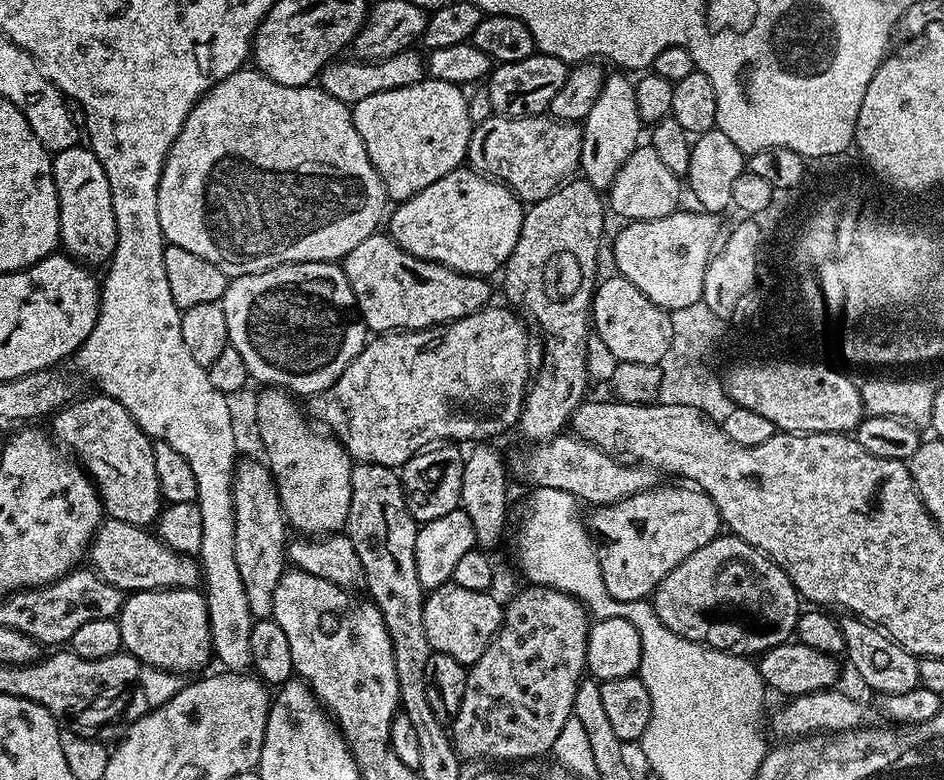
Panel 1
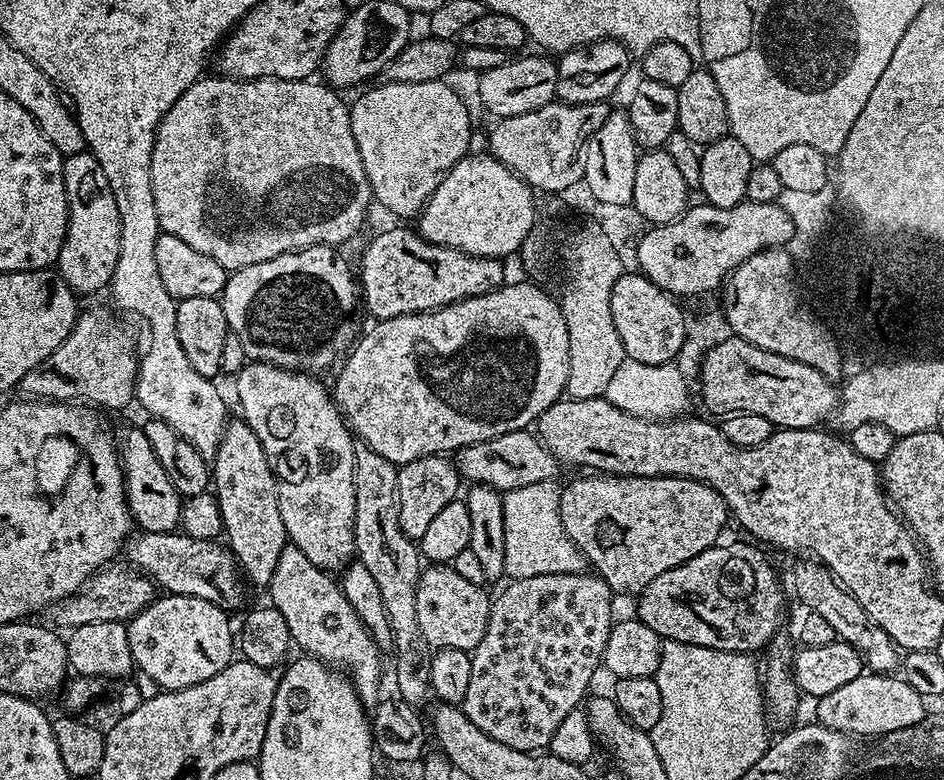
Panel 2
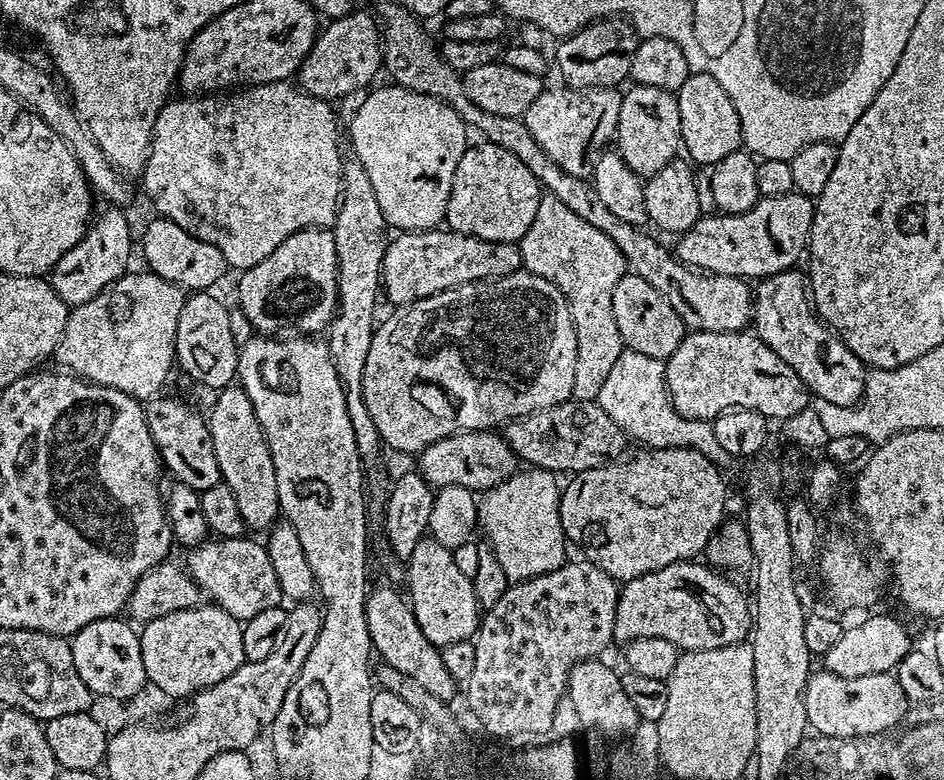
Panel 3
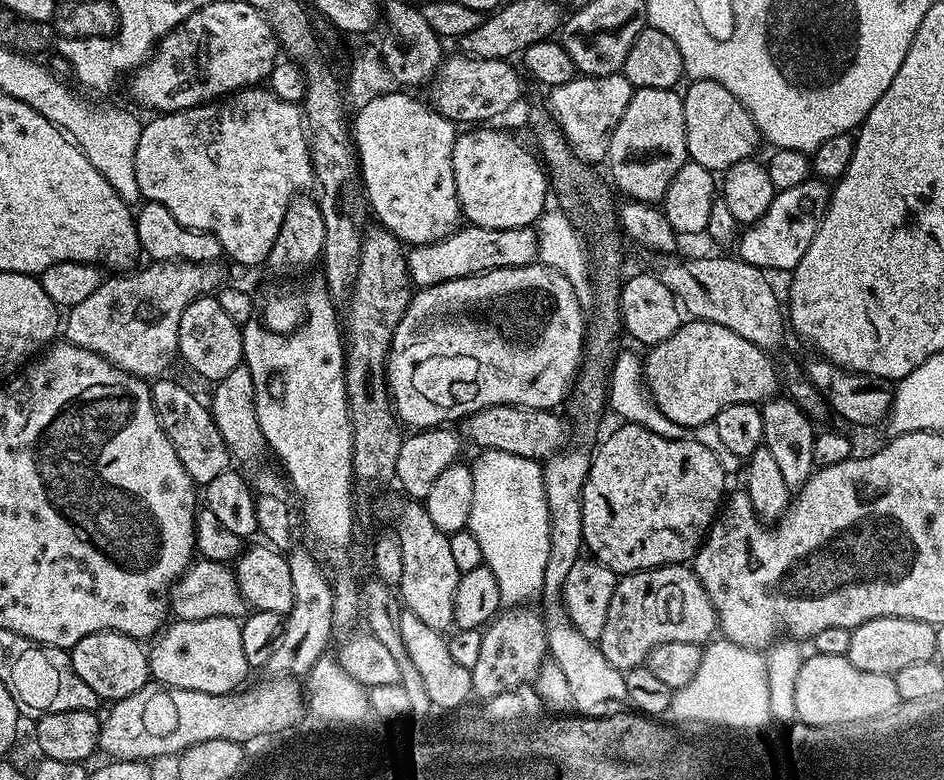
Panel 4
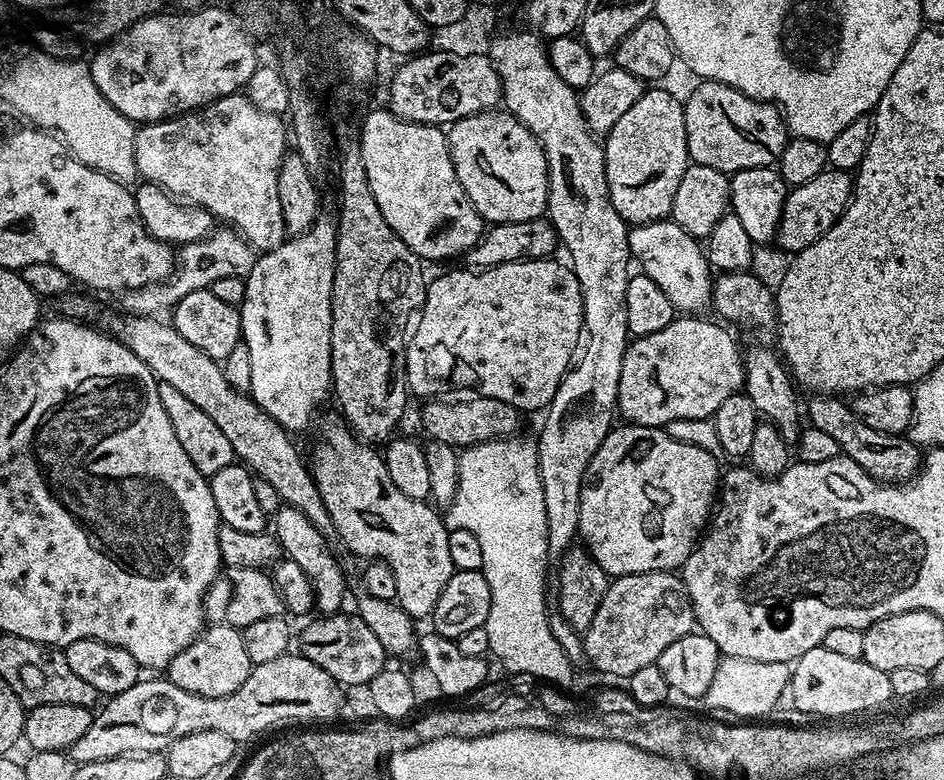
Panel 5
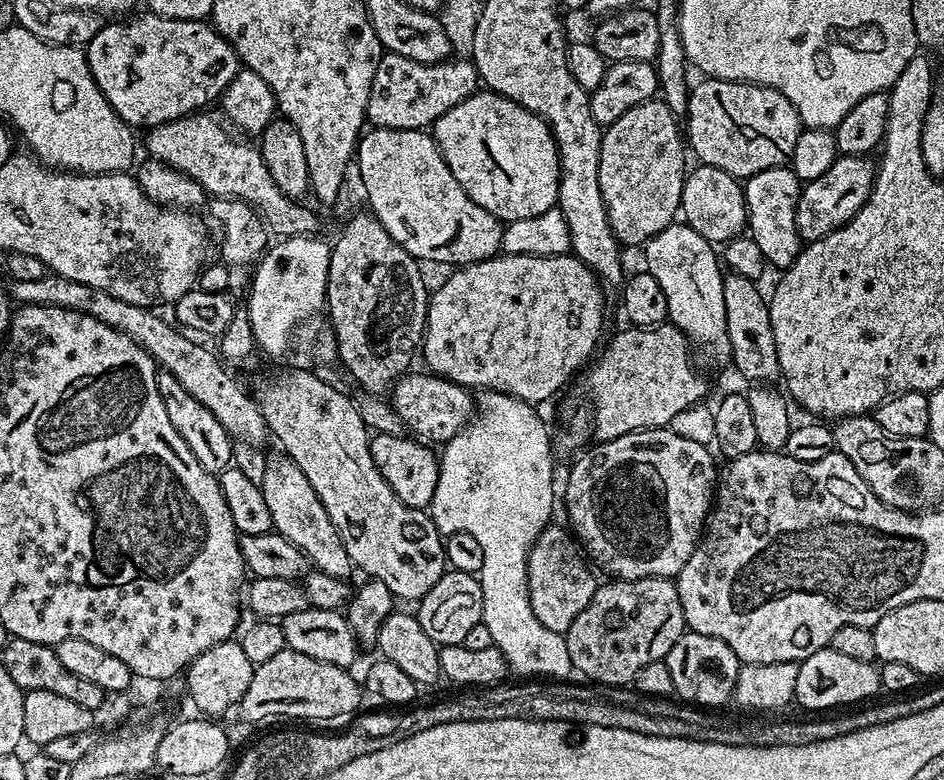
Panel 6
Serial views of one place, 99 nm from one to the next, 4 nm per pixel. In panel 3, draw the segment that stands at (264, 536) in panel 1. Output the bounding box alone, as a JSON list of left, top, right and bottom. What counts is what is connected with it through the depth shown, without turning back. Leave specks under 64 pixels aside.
[206,384,279,530]

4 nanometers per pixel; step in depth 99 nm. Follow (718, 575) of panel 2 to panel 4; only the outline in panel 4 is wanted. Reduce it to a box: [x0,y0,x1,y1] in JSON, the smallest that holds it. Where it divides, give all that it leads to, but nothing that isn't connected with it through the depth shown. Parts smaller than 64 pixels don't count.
[598,564,717,670]

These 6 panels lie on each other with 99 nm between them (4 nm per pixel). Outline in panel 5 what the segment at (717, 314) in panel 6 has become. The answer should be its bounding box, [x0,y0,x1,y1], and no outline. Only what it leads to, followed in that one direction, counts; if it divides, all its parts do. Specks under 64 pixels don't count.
[628,218,713,314]

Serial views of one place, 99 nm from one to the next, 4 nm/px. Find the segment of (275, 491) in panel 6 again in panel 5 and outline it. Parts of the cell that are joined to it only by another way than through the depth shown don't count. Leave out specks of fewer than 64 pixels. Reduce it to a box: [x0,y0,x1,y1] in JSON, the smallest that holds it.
[274,506,344,614]

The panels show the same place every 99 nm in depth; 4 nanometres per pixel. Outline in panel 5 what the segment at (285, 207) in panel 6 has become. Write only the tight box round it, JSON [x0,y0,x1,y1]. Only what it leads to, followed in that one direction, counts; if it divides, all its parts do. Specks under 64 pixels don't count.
[134,94,290,253]

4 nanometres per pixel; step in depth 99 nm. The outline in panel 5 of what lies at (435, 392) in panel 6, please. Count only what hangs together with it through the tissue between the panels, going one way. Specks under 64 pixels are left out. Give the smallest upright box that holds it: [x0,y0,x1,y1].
[420,394,521,450]

